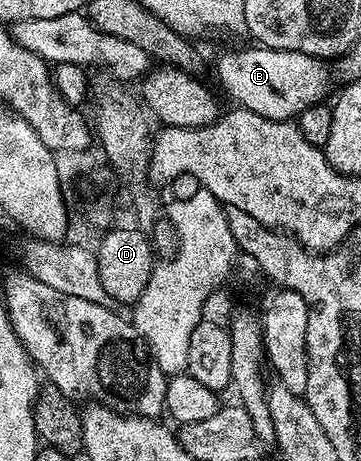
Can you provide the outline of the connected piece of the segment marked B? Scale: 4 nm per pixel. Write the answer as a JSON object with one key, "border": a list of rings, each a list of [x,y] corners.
{"border":[[[253,45],[251,49],[223,54],[215,65],[215,73],[226,93],[238,106],[253,111],[262,118],[289,121],[298,118],[309,107],[326,102],[331,89],[331,73],[318,57],[309,57],[297,51],[265,48]]]}

